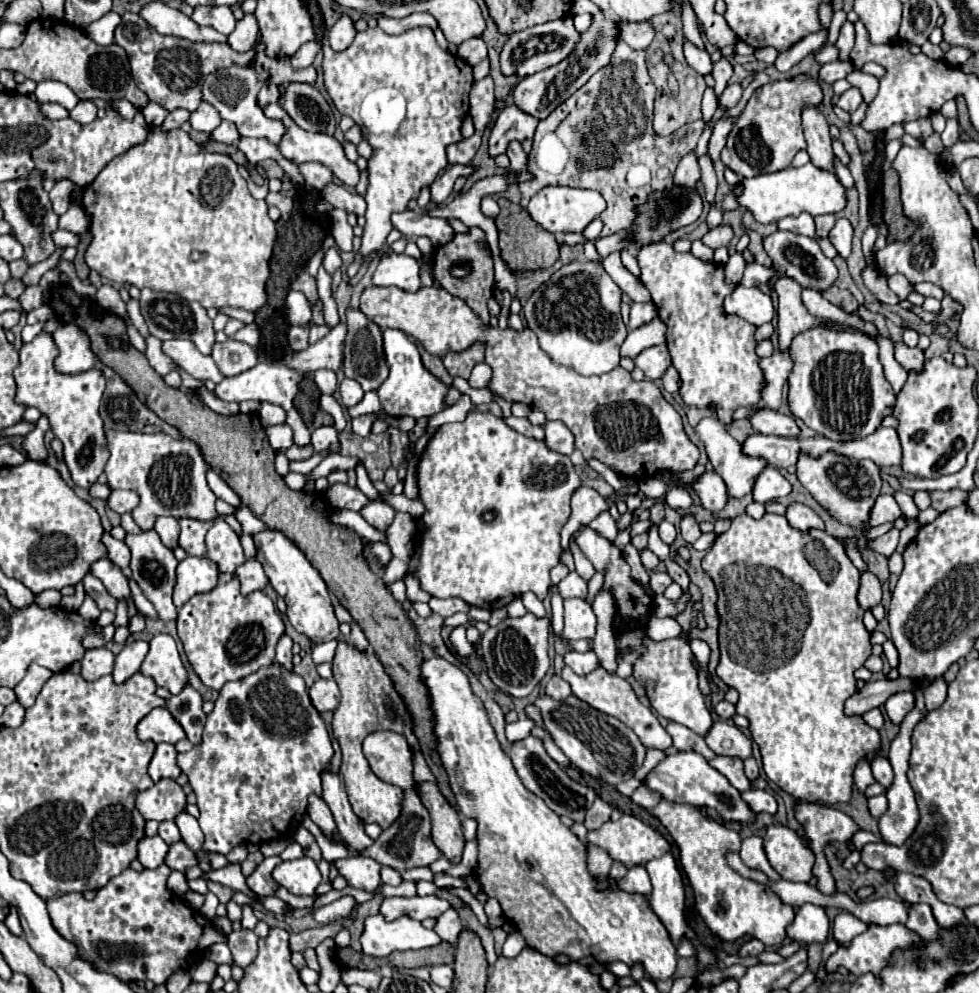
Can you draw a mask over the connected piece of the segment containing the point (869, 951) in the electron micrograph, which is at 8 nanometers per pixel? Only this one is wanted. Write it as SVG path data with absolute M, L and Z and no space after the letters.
M870 925L870 929L858 935L850 947L838 949L826 963L826 971L834 973L836 967L846 967L854 975L862 973L880 973L880 969L888 963L890 953L898 945L914 945L914 941L922 941L914 937L904 925Z

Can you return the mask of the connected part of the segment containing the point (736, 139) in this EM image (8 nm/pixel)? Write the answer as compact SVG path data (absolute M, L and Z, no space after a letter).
M806 75L790 81L774 81L760 87L748 101L746 109L740 113L734 129L728 135L728 143L722 149L722 163L730 167L740 177L756 177L760 173L774 173L790 167L794 155L806 149L806 139L802 133L802 109L808 105L820 105L822 91L820 85Z

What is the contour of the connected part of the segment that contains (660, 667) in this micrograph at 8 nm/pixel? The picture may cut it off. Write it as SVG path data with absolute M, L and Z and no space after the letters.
M646 637L646 653L634 665L634 677L646 687L646 695L652 707L666 717L706 737L712 727L712 715L704 703L704 695L698 687L698 673L692 665L692 649L682 639L666 639L654 643Z

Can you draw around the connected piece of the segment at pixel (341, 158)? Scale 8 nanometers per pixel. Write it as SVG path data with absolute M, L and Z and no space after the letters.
M270 103L263 112L266 117L270 117L270 119L280 119L280 121L286 125L286 133L282 135L282 139L280 139L280 147L278 147L278 149L280 149L280 153L282 153L288 161L294 161L294 163L318 161L318 163L326 165L336 177L340 177L342 183L346 183L346 185L350 185L350 187L356 187L356 185L358 185L358 177L360 177L360 173L358 173L356 163L352 163L352 161L346 159L342 145L340 145L332 135L304 131L302 127L298 127L298 125L290 119L290 115L288 115L278 103Z

